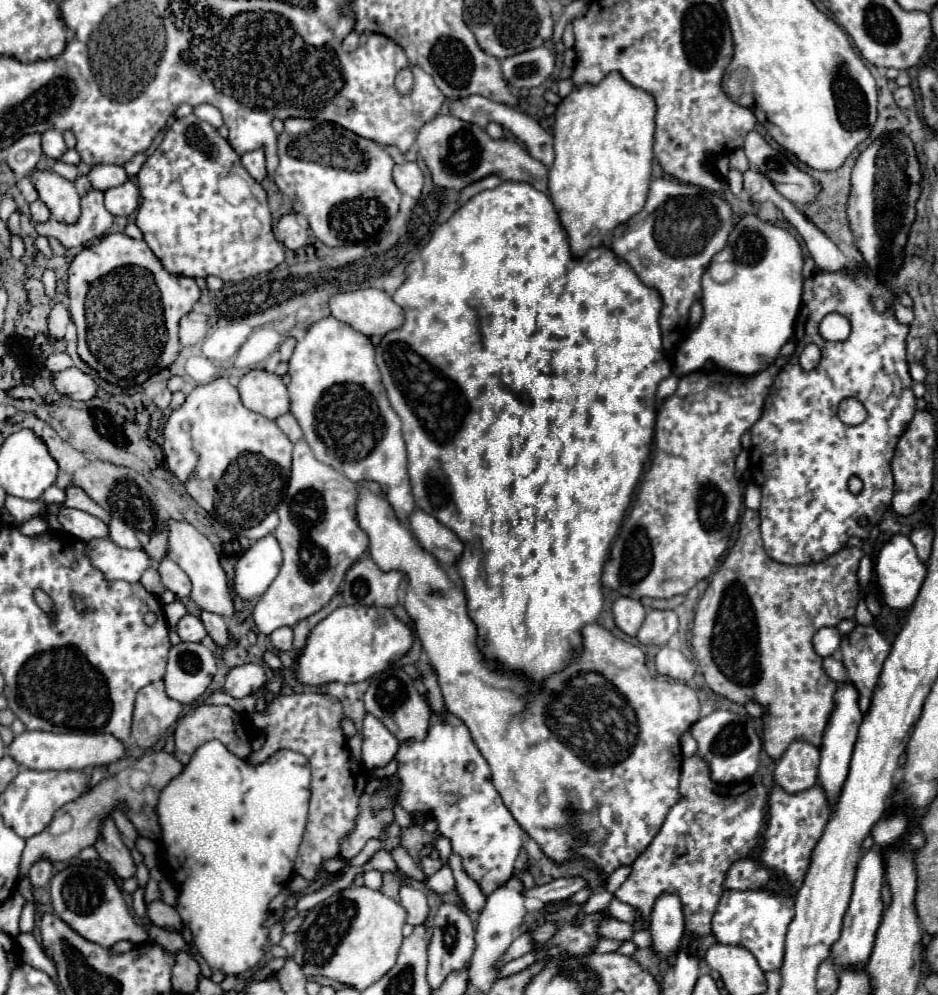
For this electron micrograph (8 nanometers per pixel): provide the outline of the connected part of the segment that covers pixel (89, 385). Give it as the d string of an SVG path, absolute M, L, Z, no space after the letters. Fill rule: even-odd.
M77 367L55 373L55 387L59 393L65 393L77 401L89 401L99 391L99 385L95 383L95 379Z

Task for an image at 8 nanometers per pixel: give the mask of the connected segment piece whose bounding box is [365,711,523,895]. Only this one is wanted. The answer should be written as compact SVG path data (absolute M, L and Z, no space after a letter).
M431 711L427 737L421 741L403 741L395 761L397 773L389 779L371 779L365 791L375 795L393 781L399 781L397 803L407 813L419 813L437 821L437 831L451 841L453 853L461 857L465 873L481 891L489 895L501 887L513 875L523 831L493 787L489 765L473 743L467 725L449 711Z

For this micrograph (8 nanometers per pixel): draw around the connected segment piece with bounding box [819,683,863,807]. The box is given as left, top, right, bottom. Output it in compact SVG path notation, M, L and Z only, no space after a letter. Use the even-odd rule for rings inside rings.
M851 683L839 685L835 693L835 711L831 713L829 725L823 735L823 745L821 745L821 765L819 765L819 785L825 791L827 803L833 807L839 799L839 793L845 785L845 777L849 775L849 763L853 755L853 747L857 741L857 731L863 721L863 715L857 705L857 689Z

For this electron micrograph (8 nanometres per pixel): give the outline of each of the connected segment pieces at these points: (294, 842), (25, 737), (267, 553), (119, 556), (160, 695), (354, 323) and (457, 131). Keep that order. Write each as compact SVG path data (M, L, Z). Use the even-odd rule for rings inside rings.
M213 739L213 741L205 741L201 747L197 747L191 761L183 767L183 771L177 777L173 777L173 781L169 781L169 785L165 785L165 789L161 791L161 797L157 803L157 819L159 819L159 827L161 827L161 835L157 839L157 845L159 845L159 853L161 853L161 863L163 863L165 875L173 881L173 885L179 891L175 909L181 915L183 925L189 927L189 931L193 935L193 943L195 943L197 951L201 953L201 957L211 967L211 971L221 971L225 975L241 975L241 973L257 967L263 961L265 945L269 941L269 927L263 923L267 921L267 917L271 913L269 911L271 899L277 897L277 893L281 891L281 885L285 887L295 873L293 865L295 865L297 849L301 845L301 837L305 831L307 807L309 807L309 797L311 797L309 781L311 781L309 761L305 755L301 755L297 751L281 749L259 765L247 765L245 759L239 759L237 755L229 753L229 749L225 749L225 745L221 745L221 741Z
M23 731L15 735L11 745L7 745L7 755L11 755L19 767L49 771L49 769L87 769L97 765L111 765L125 757L125 745L113 735L87 735L87 733L47 733L47 731Z
M273 535L255 541L235 563L233 589L239 599L259 599L281 569L281 547Z
M93 539L87 543L87 555L93 565L105 573L107 579L121 579L135 583L153 565L143 549L123 549L111 539Z
M163 681L151 683L137 693L133 711L133 743L151 749L179 719L181 703L167 697Z
M379 289L335 293L329 299L331 315L363 335L385 335L403 323L403 309Z
M437 115L435 119L427 121L417 135L419 155L425 159L427 167L431 169L433 183L445 189L465 189L467 185L487 177L497 175L505 181L523 181L531 183L539 191L547 191L547 167L533 159L527 151L523 151L513 139L493 141L485 129L461 121L453 115ZM459 135L459 139L457 139Z

